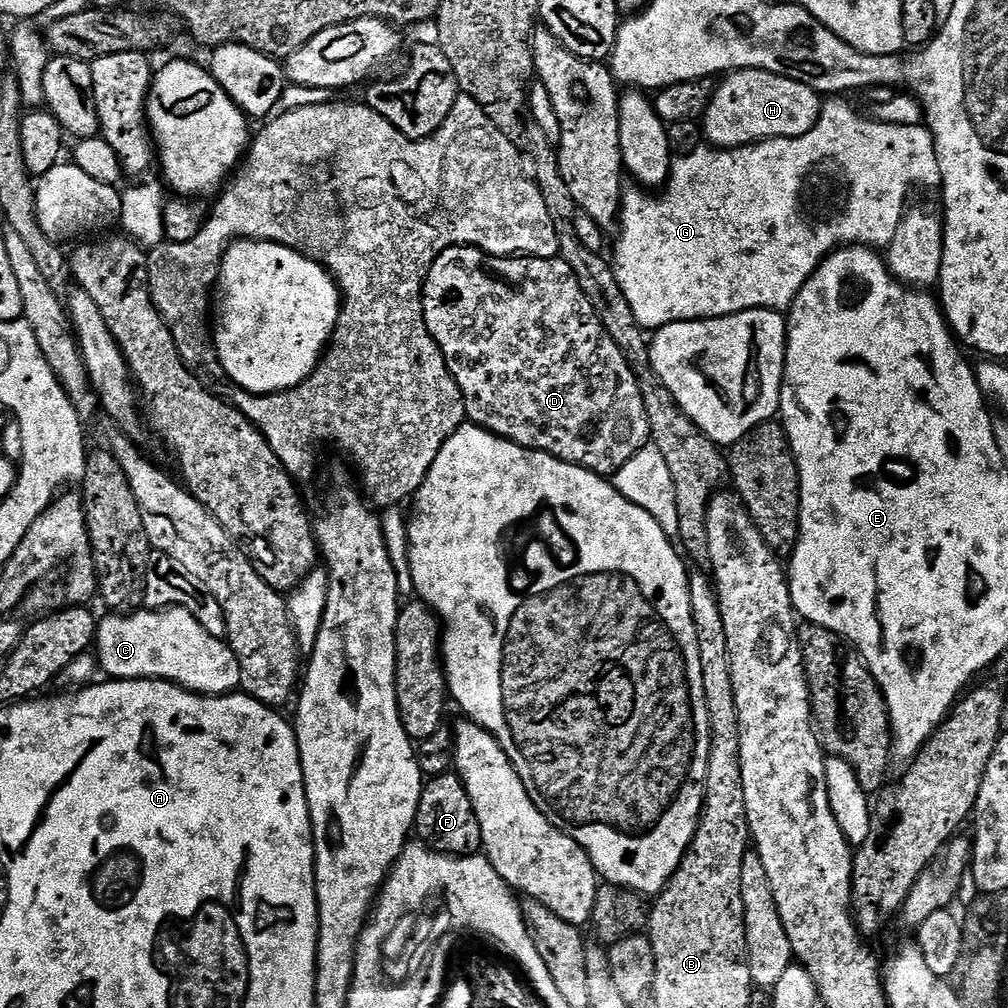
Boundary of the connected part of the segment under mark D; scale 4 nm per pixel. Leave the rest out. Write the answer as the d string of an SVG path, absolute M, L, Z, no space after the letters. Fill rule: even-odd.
M471 246L448 248L441 252L440 257L430 266L428 279L424 282L422 303L428 332L442 350L450 374L458 382L464 395L464 415L479 428L501 436L503 440L513 440L518 446L531 451L545 452L567 464L597 472L605 478L615 477L619 468L626 466L626 462L630 462L630 458L634 458L634 454L641 452L645 444L649 443L650 422L646 418L646 406L634 370L614 342L614 338L606 334L594 306L590 306L590 298L582 294L578 278L574 278L570 266L566 266L564 260L539 260L536 256L494 256L483 248Z

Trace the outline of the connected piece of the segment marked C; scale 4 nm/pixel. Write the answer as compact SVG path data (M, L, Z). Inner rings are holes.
M138 610L133 614L114 612L97 623L96 657L99 669L113 680L169 680L201 696L226 696L240 688L240 663L227 641L214 638L189 611Z

